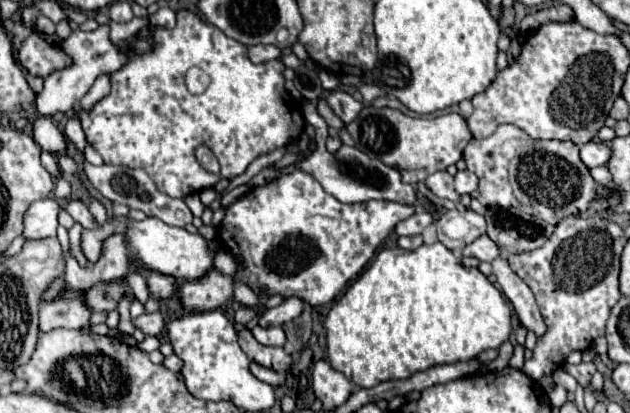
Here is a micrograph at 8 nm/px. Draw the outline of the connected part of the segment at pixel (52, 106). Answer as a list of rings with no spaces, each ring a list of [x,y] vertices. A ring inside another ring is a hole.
[[[100,25],[96,31],[92,33],[86,33],[86,31],[74,31],[64,43],[62,43],[62,51],[70,57],[70,65],[64,67],[64,69],[56,69],[52,71],[46,79],[44,79],[44,89],[36,95],[36,109],[40,115],[46,115],[46,117],[52,117],[54,113],[68,113],[68,111],[74,111],[78,107],[78,101],[88,93],[88,89],[94,85],[96,77],[100,75],[112,75],[116,73],[118,69],[122,69],[128,59],[130,59],[130,53],[134,55],[144,55],[148,51],[152,51],[154,47],[154,27],[152,25],[146,25],[142,27],[132,43],[126,47],[126,49],[120,49],[116,47],[109,38],[110,27],[109,25]]]

